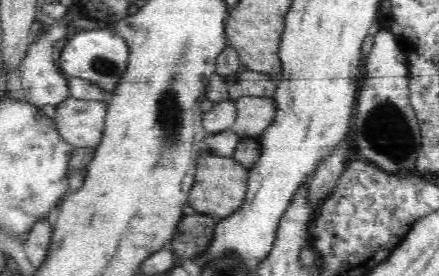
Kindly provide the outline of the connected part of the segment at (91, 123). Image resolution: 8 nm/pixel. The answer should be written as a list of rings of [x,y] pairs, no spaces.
[[[68,97],[56,106],[55,124],[63,141],[74,147],[94,147],[103,137],[107,102]]]

